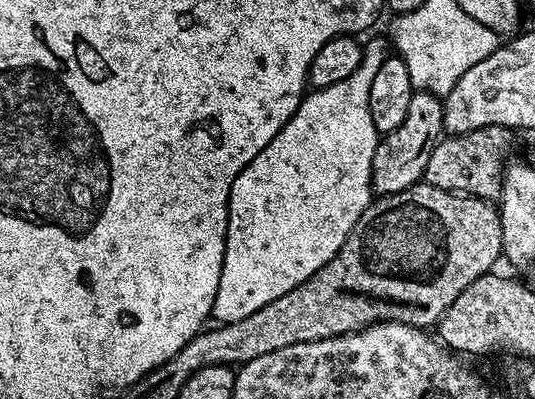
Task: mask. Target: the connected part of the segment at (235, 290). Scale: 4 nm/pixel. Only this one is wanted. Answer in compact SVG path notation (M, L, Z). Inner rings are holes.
M371 38L365 42L363 59L361 64L357 64L357 72L353 72L353 76L345 76L345 80L332 86L312 89L300 101L299 107L295 109L295 115L283 125L281 132L277 132L277 136L273 136L271 143L233 180L233 191L235 192L229 196L229 204L227 205L227 239L225 240L225 260L221 264L221 284L217 284L217 296L213 300L213 308L211 309L211 318L216 323L245 320L245 316L257 312L257 308L265 308L265 304L277 300L277 296L285 296L285 292L293 292L293 288L297 288L297 284L305 284L305 280L309 280L309 276L313 276L313 272L325 268L325 264L329 264L329 260L333 260L333 256L337 256L341 244L345 244L349 232L353 232L353 228L357 224L357 220L361 220L365 208L371 206L373 201L371 188L373 152L377 148L381 135L375 129L373 116L369 116L369 88L373 88L373 76L377 76L381 64L385 64L388 57L389 46L386 41L383 43L379 38ZM241 190L255 190L255 194L239 194Z

